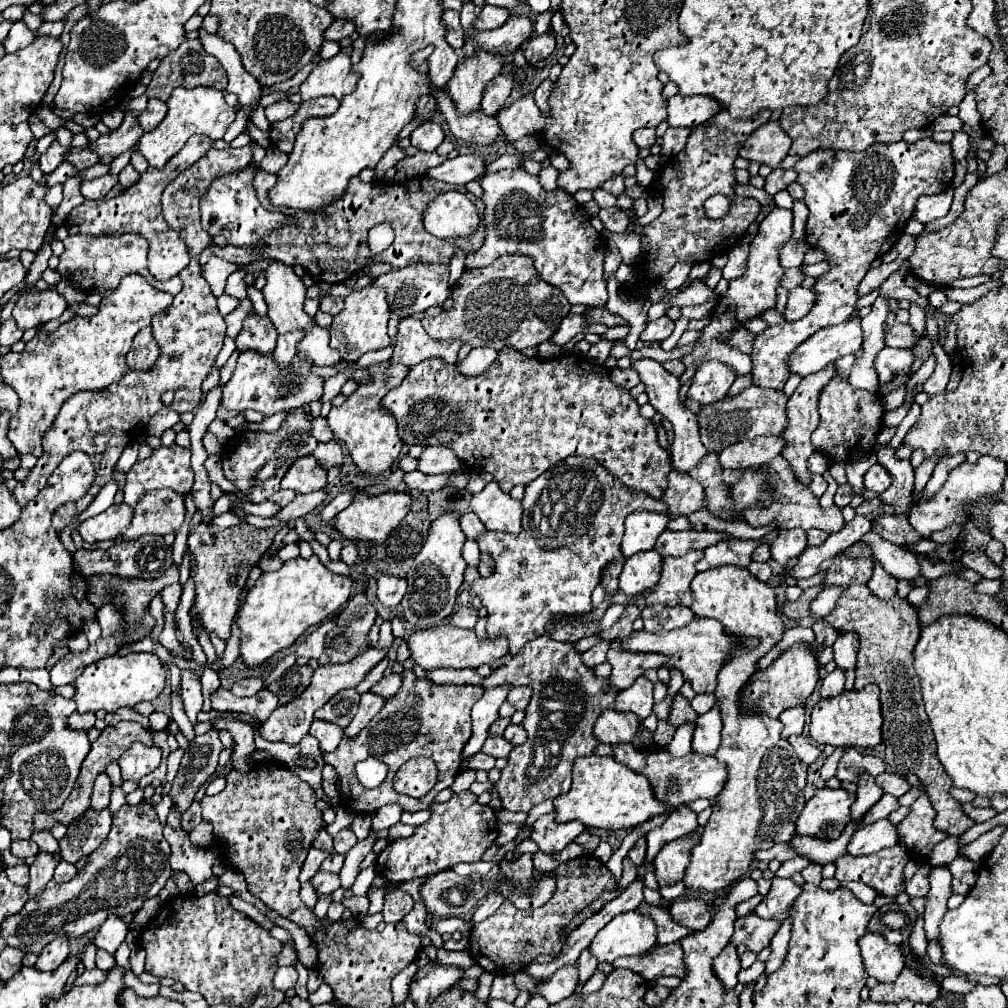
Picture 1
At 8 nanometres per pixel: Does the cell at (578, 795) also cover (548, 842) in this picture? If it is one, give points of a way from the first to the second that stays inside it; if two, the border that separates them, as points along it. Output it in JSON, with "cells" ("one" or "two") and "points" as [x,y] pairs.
{"cells":"two","points":[[554,812],[556,813],[555,819],[558,822],[566,823],[567,821],[577,820],[583,823],[583,825],[585,825],[586,828]]}

